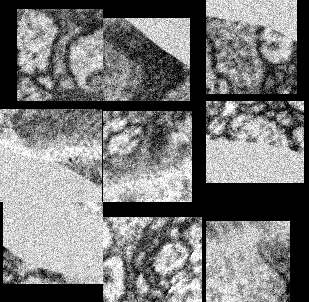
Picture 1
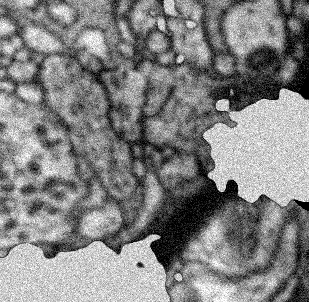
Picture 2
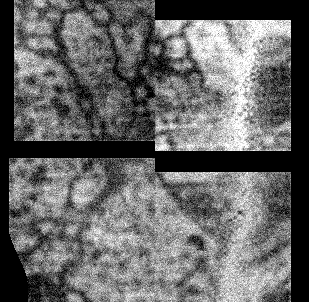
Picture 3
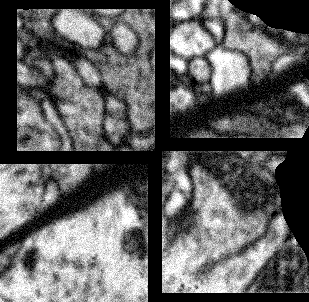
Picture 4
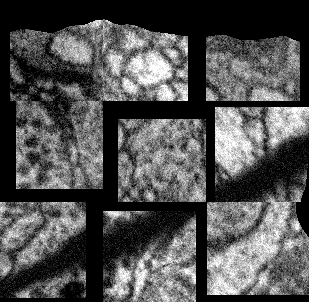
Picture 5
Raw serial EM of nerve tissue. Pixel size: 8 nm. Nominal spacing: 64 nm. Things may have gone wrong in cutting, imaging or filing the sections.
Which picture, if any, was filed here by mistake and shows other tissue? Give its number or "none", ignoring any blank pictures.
none

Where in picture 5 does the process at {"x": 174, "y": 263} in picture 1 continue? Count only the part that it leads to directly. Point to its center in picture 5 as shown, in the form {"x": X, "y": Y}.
{"x": 149, "y": 69}

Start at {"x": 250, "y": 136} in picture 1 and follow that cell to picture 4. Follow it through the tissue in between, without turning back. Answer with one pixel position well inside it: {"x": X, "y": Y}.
{"x": 82, "y": 108}

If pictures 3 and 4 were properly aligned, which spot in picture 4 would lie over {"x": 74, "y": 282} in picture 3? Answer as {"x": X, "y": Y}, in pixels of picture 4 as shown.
{"x": 10, "y": 297}

